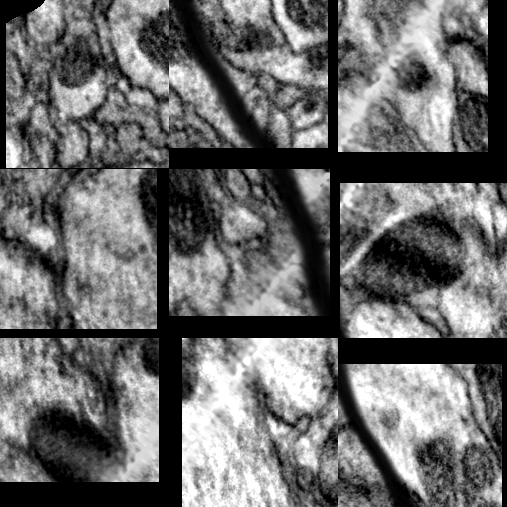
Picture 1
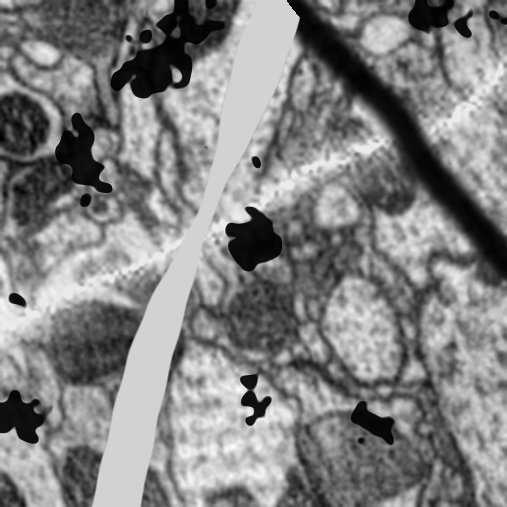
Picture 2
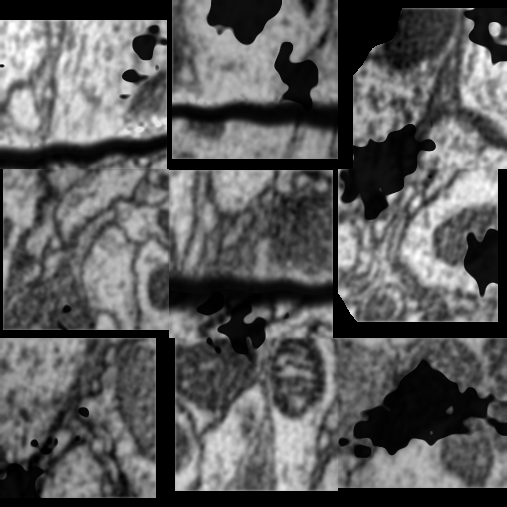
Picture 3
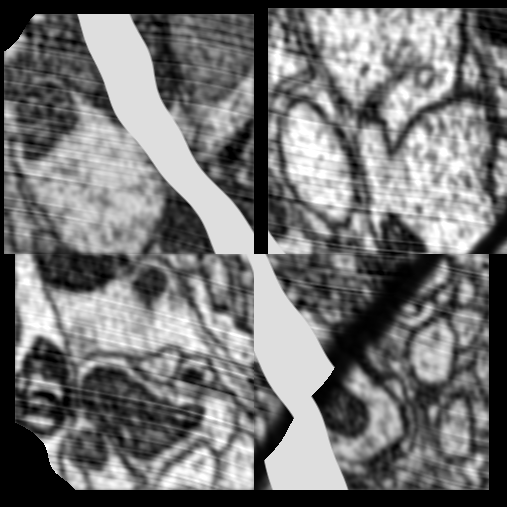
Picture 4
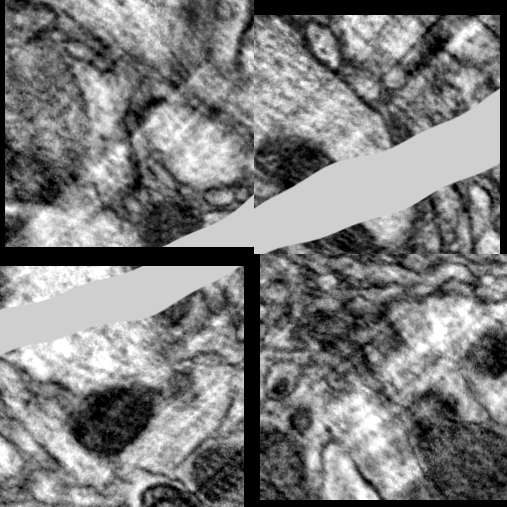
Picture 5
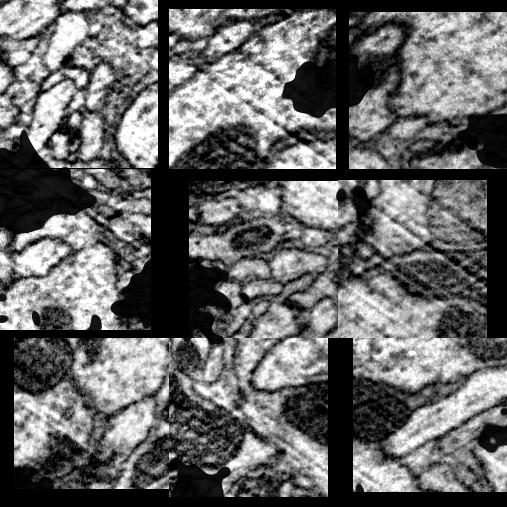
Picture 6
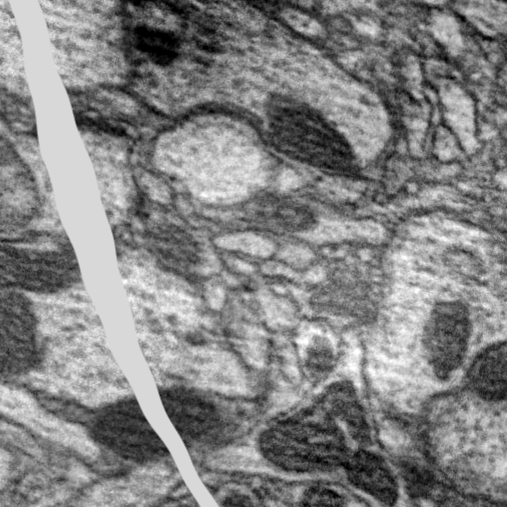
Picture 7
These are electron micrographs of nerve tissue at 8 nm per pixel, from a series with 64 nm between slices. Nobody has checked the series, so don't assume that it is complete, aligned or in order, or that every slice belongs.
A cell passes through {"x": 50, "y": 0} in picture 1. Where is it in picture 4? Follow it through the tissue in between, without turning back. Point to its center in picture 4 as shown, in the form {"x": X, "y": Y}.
{"x": 454, "y": 438}

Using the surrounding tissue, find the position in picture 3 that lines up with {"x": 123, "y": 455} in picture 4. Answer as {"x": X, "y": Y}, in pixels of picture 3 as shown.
{"x": 222, "y": 420}

